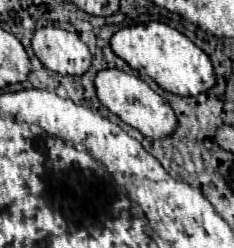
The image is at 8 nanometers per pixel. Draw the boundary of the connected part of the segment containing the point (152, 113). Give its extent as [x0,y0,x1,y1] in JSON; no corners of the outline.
[95,69,177,139]

